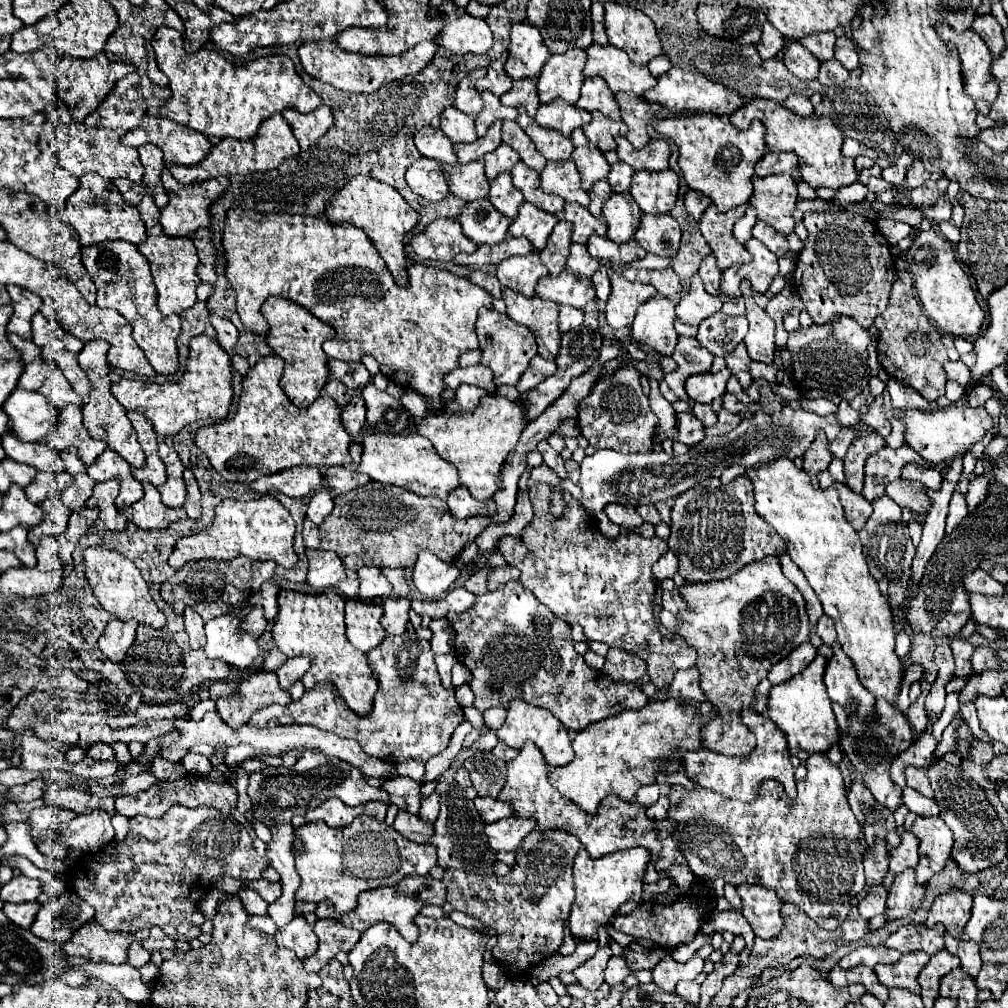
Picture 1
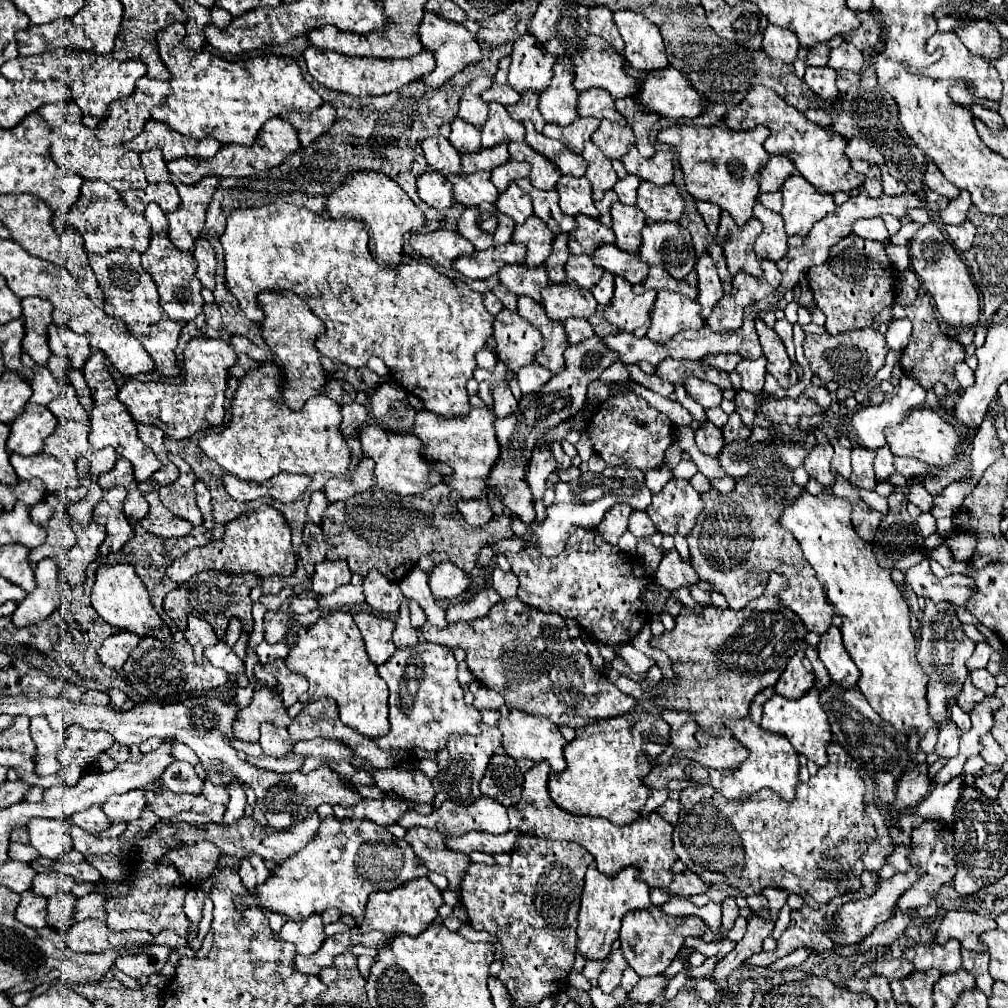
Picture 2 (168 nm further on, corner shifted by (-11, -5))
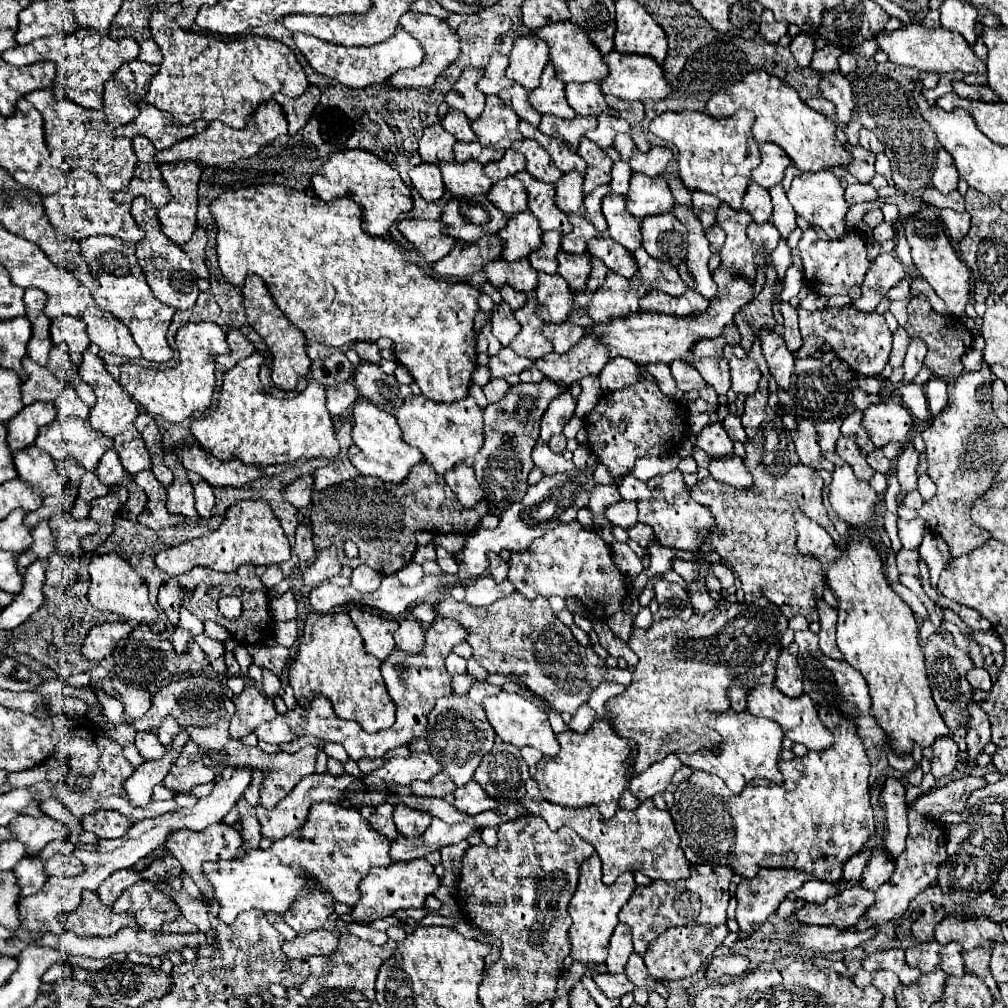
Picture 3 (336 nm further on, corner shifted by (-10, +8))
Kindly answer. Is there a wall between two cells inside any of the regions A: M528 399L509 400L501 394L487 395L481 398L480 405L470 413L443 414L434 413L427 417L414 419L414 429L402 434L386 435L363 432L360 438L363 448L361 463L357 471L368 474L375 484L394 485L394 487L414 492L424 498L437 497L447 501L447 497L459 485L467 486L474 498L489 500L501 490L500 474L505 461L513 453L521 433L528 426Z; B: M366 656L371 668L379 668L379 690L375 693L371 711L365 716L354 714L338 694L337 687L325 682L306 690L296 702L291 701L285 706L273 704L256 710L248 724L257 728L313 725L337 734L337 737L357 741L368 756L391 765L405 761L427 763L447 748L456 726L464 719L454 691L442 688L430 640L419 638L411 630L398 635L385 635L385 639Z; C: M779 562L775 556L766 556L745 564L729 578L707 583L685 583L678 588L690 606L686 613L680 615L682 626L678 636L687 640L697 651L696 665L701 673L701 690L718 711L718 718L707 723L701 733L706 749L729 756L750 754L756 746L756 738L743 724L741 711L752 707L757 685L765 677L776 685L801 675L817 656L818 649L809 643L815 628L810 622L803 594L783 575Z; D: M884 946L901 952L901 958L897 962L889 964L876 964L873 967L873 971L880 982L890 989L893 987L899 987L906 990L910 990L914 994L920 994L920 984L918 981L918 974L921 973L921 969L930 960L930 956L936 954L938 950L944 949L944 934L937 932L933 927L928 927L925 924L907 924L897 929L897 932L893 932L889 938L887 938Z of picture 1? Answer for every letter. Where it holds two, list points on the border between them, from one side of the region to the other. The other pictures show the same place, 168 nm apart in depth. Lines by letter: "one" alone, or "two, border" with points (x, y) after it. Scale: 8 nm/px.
A: two, border (413, 429), (426, 437), (434, 450), (456, 469), (460, 484)
B: one
C: two, border (808, 642), (799, 644), (785, 657), (777, 661), (768, 670), (767, 676)
D: two, border (902, 955), (915, 950), (922, 950), (930, 955)

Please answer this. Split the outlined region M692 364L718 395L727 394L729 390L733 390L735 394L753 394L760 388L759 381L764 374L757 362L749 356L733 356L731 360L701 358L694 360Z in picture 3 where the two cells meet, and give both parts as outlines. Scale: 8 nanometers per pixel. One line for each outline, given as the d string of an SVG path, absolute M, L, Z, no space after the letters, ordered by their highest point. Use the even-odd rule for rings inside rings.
M733 356L729 362L731 390L735 394L753 394L760 388L759 381L763 372L760 371L757 362L749 356L736 358Z
M701 358L694 360L692 364L707 385L713 387L718 395L727 394L731 390L729 362L726 358L719 360Z

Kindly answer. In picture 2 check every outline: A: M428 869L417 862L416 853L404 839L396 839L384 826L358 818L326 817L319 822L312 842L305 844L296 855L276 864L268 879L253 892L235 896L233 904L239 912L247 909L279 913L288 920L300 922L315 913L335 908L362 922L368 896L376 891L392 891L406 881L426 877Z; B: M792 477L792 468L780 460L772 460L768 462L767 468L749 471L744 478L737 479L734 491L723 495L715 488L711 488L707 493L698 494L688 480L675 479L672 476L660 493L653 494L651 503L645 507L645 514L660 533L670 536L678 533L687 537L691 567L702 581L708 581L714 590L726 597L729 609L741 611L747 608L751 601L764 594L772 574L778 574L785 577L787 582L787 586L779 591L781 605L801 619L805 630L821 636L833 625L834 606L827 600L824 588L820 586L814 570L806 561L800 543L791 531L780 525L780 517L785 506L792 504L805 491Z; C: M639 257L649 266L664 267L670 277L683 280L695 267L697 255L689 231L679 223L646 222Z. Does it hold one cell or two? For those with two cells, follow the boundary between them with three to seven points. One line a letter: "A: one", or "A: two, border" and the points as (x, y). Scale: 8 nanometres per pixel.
A: one
B: two, border (701, 494), (702, 512), (687, 536)
C: one

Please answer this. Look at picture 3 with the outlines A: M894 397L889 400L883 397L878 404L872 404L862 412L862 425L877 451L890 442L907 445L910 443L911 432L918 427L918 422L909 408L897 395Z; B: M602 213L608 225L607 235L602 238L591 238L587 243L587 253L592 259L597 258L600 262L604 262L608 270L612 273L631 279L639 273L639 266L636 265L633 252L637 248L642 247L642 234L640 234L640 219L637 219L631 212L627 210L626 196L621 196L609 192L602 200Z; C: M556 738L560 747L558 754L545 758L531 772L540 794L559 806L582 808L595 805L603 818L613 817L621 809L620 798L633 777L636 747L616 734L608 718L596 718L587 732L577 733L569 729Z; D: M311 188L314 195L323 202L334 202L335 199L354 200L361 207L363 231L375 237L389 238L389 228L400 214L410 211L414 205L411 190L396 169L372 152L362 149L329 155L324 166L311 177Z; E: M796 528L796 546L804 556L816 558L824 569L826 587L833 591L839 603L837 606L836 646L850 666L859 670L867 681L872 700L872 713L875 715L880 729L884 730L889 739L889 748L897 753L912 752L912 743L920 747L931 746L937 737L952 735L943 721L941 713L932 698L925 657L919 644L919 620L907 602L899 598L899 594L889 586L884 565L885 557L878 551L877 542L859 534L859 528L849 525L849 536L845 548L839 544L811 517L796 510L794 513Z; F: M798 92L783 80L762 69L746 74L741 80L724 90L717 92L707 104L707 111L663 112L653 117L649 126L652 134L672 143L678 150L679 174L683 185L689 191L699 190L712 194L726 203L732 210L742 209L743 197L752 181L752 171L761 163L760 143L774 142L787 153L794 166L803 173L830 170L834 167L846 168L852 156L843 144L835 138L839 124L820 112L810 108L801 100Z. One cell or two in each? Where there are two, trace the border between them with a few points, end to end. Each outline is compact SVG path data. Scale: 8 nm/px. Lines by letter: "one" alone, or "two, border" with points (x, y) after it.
A: one
B: two, border (606, 235), (618, 241), (631, 253)
C: one
D: one
E: one
F: two, border (706, 112), (721, 118), (739, 108), (748, 109), (754, 115), (751, 135), (759, 143)

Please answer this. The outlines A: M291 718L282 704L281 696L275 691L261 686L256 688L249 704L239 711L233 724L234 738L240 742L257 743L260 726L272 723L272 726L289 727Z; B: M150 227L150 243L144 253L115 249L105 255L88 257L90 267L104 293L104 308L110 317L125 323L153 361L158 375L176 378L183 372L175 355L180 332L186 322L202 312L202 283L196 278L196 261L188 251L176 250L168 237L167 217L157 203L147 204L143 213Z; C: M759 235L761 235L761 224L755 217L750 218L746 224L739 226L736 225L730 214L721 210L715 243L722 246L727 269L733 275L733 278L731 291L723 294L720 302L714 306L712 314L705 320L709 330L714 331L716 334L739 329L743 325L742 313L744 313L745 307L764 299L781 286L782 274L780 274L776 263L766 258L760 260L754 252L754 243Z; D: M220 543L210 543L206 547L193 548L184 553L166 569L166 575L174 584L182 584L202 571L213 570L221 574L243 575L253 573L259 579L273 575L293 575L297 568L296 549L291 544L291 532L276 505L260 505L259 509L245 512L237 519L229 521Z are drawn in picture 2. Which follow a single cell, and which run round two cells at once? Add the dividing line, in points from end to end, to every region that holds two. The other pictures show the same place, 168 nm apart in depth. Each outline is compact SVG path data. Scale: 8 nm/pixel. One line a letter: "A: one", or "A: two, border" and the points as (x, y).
A: one
B: two, border (141, 254), (141, 267), (155, 284), (158, 304), (170, 318), (185, 322)
C: two, border (761, 260), (760, 268), (762, 274), (760, 276), (754, 276), (741, 271), (733, 276)
D: one

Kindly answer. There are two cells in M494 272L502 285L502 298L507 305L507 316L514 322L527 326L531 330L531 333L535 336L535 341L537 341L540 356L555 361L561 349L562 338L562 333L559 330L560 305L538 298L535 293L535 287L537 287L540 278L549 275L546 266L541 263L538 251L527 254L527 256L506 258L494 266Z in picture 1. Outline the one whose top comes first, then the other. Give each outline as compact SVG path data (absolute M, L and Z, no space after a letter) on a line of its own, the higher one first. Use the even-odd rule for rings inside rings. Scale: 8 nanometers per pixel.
M538 251L527 256L512 256L494 266L499 283L502 287L517 290L517 293L533 298L535 287L543 278L549 275L546 266L541 263Z
M502 287L506 313L511 320L527 326L538 345L538 354L545 359L554 360L561 349L562 333L559 330L560 305L543 300L536 295L527 298L517 290Z

